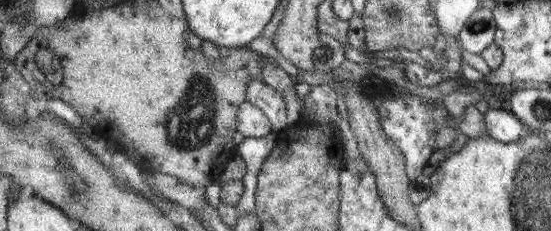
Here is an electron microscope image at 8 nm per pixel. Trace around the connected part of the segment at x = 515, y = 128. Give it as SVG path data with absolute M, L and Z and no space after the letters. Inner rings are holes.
M490 108L485 112L486 133L497 142L511 144L517 142L527 132L525 125L509 111Z

